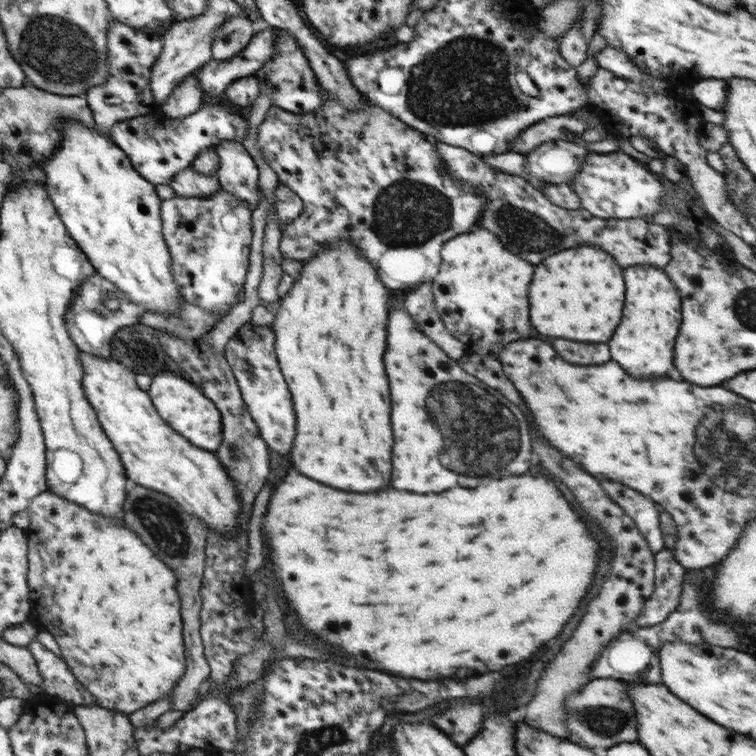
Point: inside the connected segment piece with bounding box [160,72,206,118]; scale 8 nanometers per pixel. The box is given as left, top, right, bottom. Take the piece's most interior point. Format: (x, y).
(188, 98)

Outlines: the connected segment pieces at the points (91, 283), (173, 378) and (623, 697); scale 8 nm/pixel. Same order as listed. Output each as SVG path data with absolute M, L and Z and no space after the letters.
M96 272L96 275L90 277L86 281L86 285L80 289L78 299L74 301L74 305L67 315L67 321L70 334L81 350L110 360L113 358L112 343L114 343L116 335L127 326L140 323L144 314L150 314L150 311L132 300L132 296L126 295L108 278L104 278Z
M166 372L166 374L158 376L151 388L150 394L154 396L154 404L158 404L158 411L162 412L162 416L166 416L166 420L170 420L170 424L174 424L174 428L178 428L178 432L181 432L195 445L198 444L200 448L206 449L208 452L217 452L218 446L222 442L223 420L220 420L220 412L212 404L212 400L208 400L202 394L202 388L198 388L194 382L182 378L174 372Z
M608 677L596 678L586 683L581 691L565 700L566 724L573 740L592 748L606 748L620 743L636 742L637 720L633 701L627 695L626 681Z

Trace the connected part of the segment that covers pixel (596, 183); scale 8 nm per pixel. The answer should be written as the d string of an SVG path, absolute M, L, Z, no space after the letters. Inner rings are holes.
M624 151L593 153L586 155L581 171L569 184L579 194L582 209L597 218L640 218L645 221L660 210L660 198L664 196L662 184L646 170L643 162L630 158Z

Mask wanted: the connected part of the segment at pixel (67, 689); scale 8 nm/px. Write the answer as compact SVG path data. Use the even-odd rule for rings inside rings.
M39 638L26 646L38 659L46 677L44 688L50 695L69 700L79 706L99 706L96 695L75 675L65 659L51 651Z

